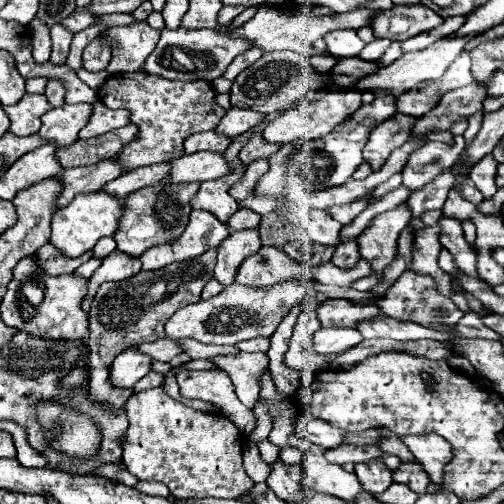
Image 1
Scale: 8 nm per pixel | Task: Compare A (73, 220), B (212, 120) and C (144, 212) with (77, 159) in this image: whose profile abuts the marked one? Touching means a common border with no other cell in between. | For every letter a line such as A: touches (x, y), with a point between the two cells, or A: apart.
A: apart
B: touches (130, 141)
C: apart

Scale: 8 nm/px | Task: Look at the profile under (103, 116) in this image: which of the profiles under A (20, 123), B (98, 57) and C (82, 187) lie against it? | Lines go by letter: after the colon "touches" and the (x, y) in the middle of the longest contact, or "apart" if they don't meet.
A: apart
B: apart
C: apart

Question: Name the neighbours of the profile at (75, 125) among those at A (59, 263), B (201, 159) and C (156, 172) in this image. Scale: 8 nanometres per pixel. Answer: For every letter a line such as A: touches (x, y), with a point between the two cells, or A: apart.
A: apart
B: apart
C: apart

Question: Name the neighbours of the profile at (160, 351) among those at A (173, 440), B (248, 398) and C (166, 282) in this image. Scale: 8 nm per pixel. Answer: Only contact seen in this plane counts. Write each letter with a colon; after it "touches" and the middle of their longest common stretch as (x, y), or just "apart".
A: apart
B: apart
C: touches (149, 342)

